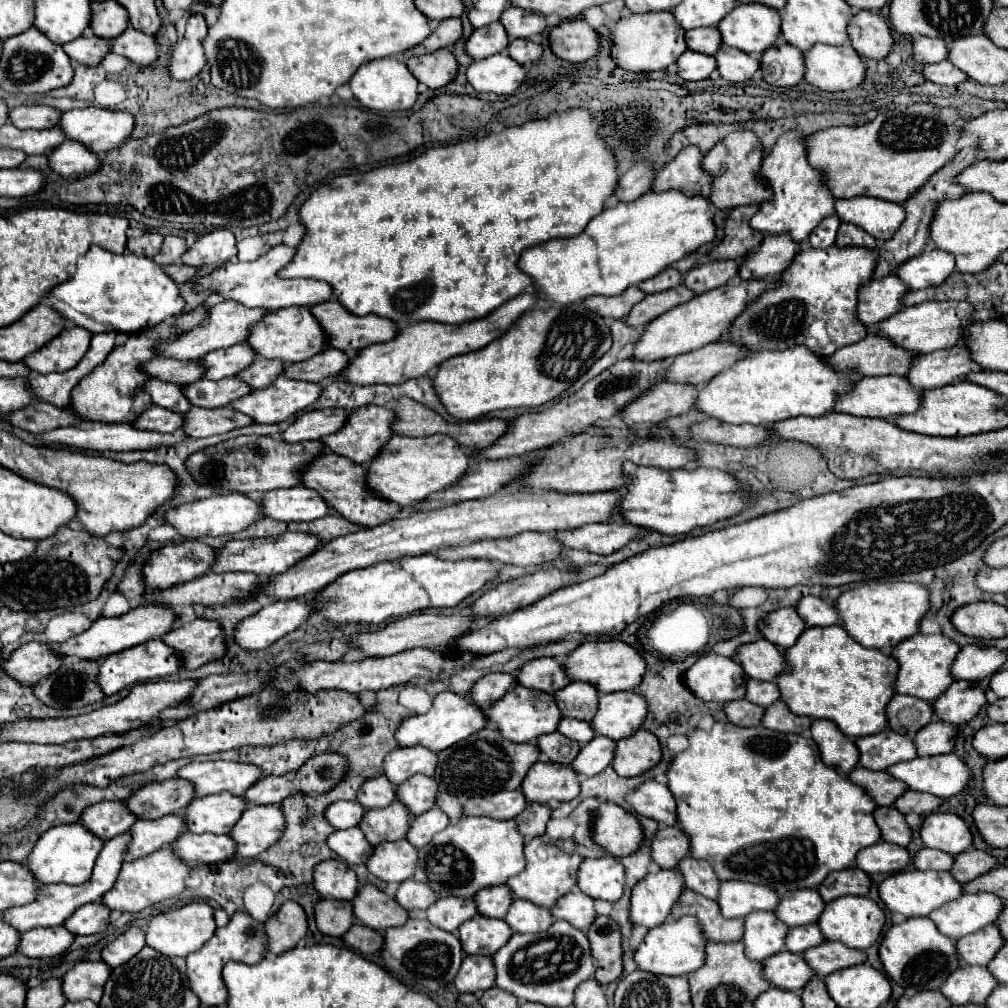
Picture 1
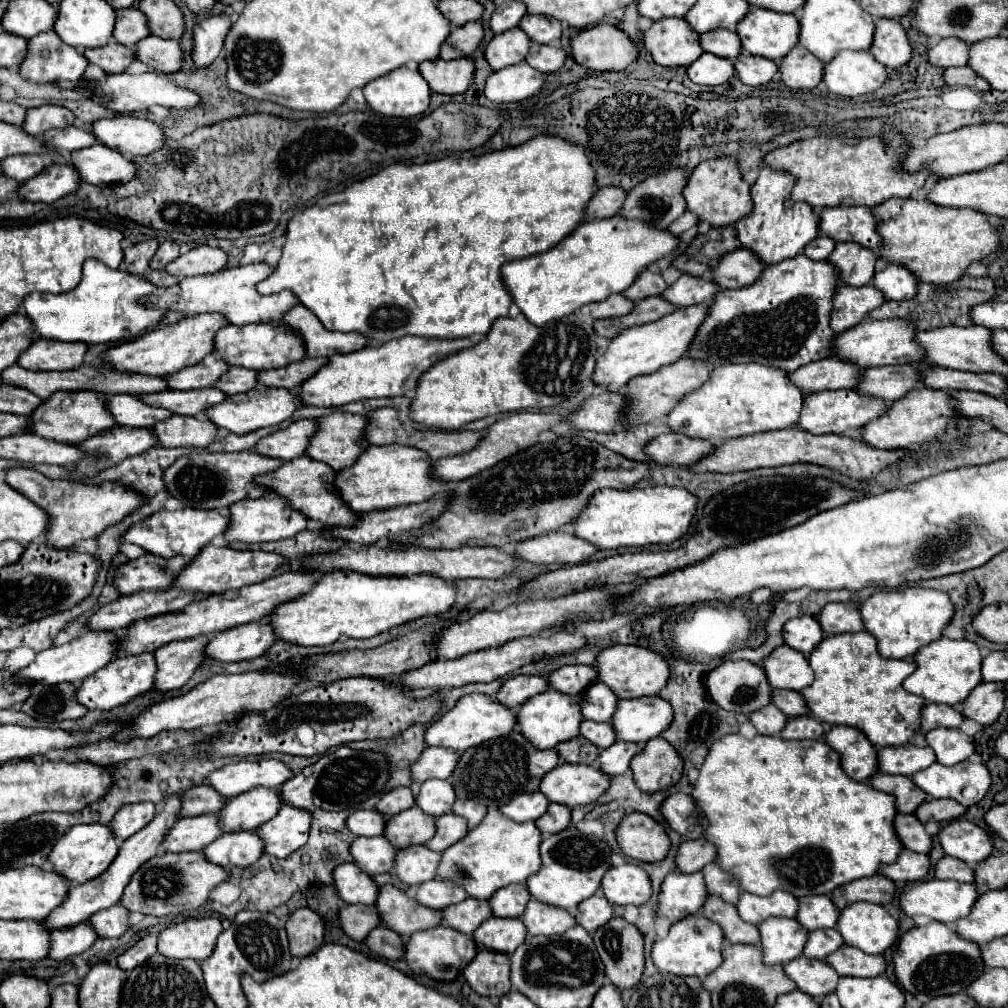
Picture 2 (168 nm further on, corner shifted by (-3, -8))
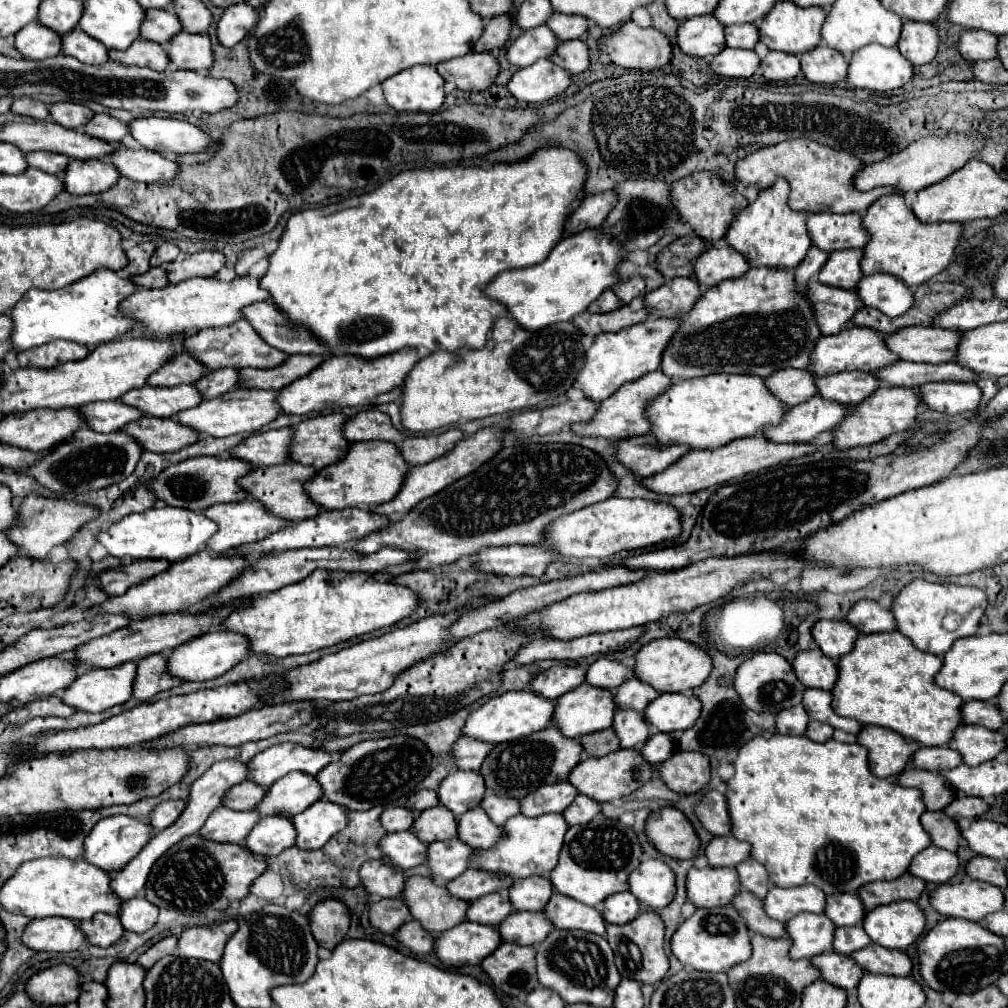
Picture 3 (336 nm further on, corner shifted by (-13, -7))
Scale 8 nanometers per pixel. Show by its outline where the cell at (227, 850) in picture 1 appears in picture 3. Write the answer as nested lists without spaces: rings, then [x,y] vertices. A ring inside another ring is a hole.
[[[264,816],[246,838],[244,846],[262,858],[278,856],[282,850],[292,848],[296,830],[290,818],[286,816]]]

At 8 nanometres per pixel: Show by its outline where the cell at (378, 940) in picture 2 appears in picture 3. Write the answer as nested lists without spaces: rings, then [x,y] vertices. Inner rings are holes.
[[[410,920],[406,922],[398,932],[396,938],[408,946],[414,954],[422,956],[422,954],[430,954],[434,950],[434,934],[424,930],[422,924],[418,920]]]

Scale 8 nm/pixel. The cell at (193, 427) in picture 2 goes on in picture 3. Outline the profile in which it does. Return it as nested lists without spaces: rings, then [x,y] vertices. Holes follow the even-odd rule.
[[[142,416],[138,422],[122,428],[122,432],[130,434],[130,438],[150,452],[176,452],[196,442],[196,432],[178,424],[174,418]]]

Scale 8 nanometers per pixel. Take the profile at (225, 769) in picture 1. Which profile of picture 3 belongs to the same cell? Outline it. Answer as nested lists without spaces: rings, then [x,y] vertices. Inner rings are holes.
[[[284,742],[270,746],[268,750],[256,754],[250,760],[250,780],[260,786],[272,786],[276,780],[286,776],[288,772],[306,772],[318,774],[324,766],[334,760],[332,752],[324,748],[308,748],[294,742]]]

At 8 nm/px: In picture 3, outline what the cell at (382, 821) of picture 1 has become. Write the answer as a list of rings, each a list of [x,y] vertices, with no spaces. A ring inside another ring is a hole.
[[[440,804],[420,812],[412,826],[412,832],[426,844],[436,840],[450,840],[458,834],[458,818]]]

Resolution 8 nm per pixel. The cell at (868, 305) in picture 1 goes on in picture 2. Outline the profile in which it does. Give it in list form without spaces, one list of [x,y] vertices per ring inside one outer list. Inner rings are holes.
[[[840,285],[834,295],[832,329],[836,333],[842,333],[846,329],[856,327],[870,315],[870,311],[874,311],[882,303],[886,303],[884,295],[880,295],[880,291],[876,291],[876,287],[872,285]]]

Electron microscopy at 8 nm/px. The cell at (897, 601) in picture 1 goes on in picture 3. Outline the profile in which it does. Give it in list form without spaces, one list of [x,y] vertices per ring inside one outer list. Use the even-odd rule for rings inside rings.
[[[922,578],[912,580],[896,596],[892,612],[898,622],[898,630],[906,634],[916,648],[944,656],[958,638],[974,636],[978,632],[980,620],[986,610],[988,596],[978,588],[958,586],[958,584],[938,584]]]

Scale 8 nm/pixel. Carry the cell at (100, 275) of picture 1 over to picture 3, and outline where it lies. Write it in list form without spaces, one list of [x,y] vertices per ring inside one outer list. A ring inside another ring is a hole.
[[[98,268],[90,276],[62,288],[62,290],[40,290],[30,288],[8,312],[12,318],[10,344],[14,352],[30,350],[34,346],[42,346],[52,340],[70,340],[84,346],[98,346],[102,342],[110,342],[120,334],[132,330],[136,324],[130,318],[124,318],[118,312],[118,304],[130,296],[136,286],[118,276],[114,270]]]

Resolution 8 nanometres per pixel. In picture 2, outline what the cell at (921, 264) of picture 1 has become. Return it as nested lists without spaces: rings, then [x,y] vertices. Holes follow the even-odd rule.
[[[890,263],[884,271],[874,275],[874,285],[886,295],[886,299],[904,301],[916,295],[920,281],[914,279],[914,273],[898,263]]]

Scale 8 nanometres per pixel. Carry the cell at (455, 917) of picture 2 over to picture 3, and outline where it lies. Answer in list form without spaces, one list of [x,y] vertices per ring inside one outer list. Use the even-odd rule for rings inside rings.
[[[494,892],[488,896],[482,896],[474,900],[466,912],[470,922],[478,924],[488,924],[488,926],[498,926],[508,914],[512,912],[512,902],[506,894]]]

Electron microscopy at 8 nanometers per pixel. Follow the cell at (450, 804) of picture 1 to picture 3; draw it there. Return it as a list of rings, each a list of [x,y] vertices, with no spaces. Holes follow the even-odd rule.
[[[486,794],[482,804],[480,804],[486,814],[492,818],[494,824],[504,826],[508,818],[520,814],[520,802],[516,798],[506,798],[506,796],[496,796],[496,794]]]

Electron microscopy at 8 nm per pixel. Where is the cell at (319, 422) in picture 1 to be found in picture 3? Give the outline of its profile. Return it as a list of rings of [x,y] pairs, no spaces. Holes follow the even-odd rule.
[[[280,428],[280,430],[268,430],[268,432],[256,432],[248,436],[238,446],[230,448],[230,458],[238,458],[248,462],[250,466],[274,466],[288,460],[288,448],[290,448],[292,430]]]

